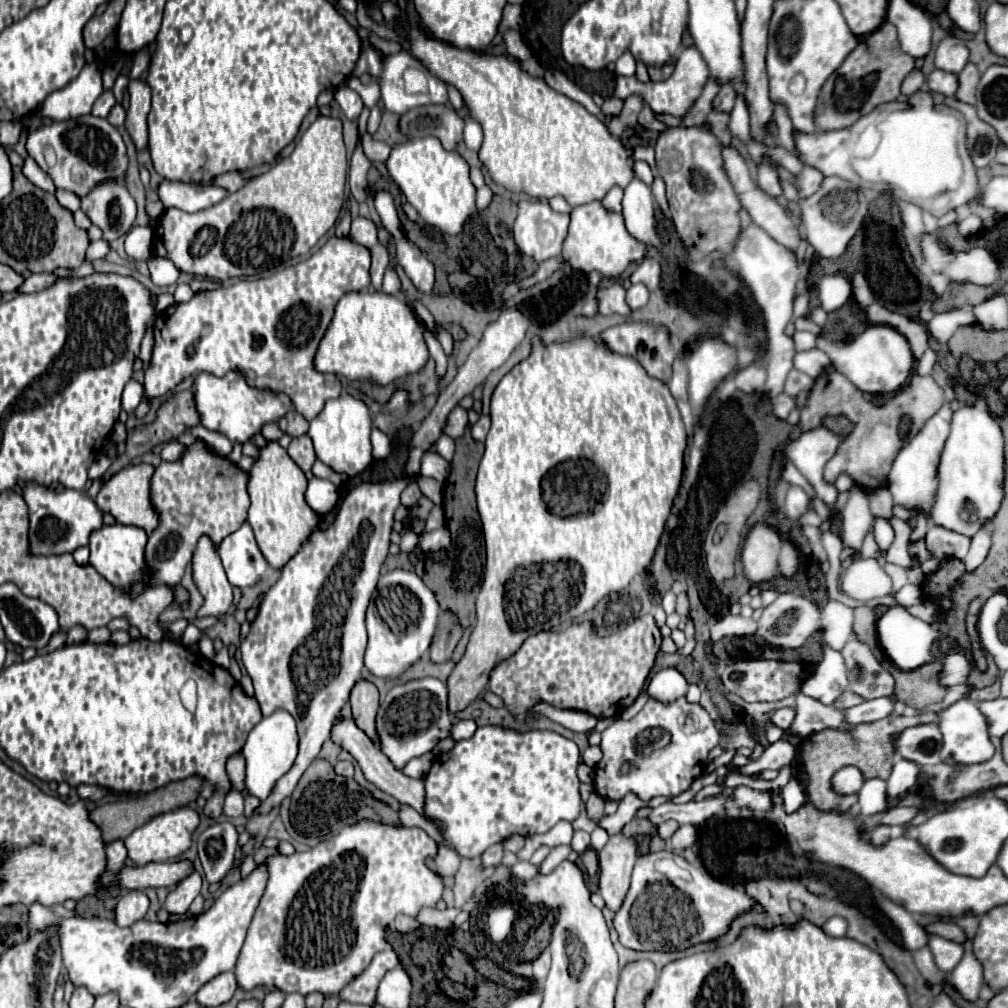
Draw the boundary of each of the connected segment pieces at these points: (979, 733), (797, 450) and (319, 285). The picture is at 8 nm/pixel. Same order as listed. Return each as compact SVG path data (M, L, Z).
M957 700L949 706L941 706L935 710L939 718L939 730L943 734L943 748L941 748L941 760L947 764L977 764L991 758L993 744L989 740L987 722L983 720L983 714L971 700Z
M815 428L809 432L803 432L795 442L789 444L787 454L797 466L797 470L807 478L807 482L813 486L815 494L825 502L831 504L837 500L837 488L835 484L829 484L823 480L823 468L827 460L835 454L835 450L841 444L841 436L833 434L827 428Z
M331 236L323 248L311 254L311 258L295 266L289 266L283 272L251 282L243 280L227 288L197 292L189 302L169 306L155 320L153 326L155 344L151 354L151 366L149 370L145 370L143 400L133 414L137 418L143 418L149 410L151 398L165 396L169 390L173 390L177 384L181 384L185 378L189 378L195 372L225 376L229 370L237 370L245 376L249 386L271 388L271 392L275 394L279 392L287 394L293 400L295 410L301 412L307 420L313 420L323 410L323 402L329 396L341 394L341 382L335 374L321 374L315 370L313 358L317 346L331 324L339 298L347 292L359 292L363 288L369 288L371 284L369 266L371 266L371 254L365 246L355 244L347 236L345 238Z

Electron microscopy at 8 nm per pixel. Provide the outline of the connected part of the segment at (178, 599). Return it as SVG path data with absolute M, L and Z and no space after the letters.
M175 584L175 586L171 586L171 590L173 590L173 604L177 604L181 610L189 608L189 592L187 592L187 588L183 588L181 584Z

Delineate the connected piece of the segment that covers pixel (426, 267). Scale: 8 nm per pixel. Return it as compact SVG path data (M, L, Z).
M399 240L397 256L399 256L399 264L405 268L405 274L411 278L417 290L433 294L433 282L435 282L433 272L435 270L433 270L433 264L419 252L419 248L411 246L411 242L407 240Z

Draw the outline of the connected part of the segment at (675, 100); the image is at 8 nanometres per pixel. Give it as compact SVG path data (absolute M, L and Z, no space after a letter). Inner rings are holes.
M695 46L691 48L683 48L681 54L679 54L679 60L675 62L675 70L673 74L663 80L663 82L639 82L635 76L631 78L623 78L619 76L617 82L615 82L615 90L613 90L613 96L615 98L625 99L631 95L641 96L643 102L647 106L651 106L653 112L661 112L661 114L671 114L671 116L683 116L691 106L693 102L701 96L701 90L705 86L705 82L709 80L709 72L707 72L707 64L705 60L701 58L699 50Z

